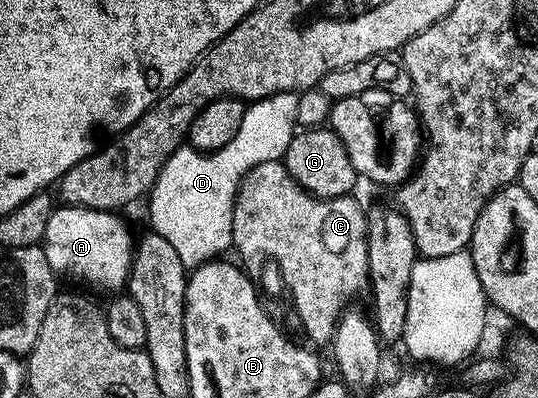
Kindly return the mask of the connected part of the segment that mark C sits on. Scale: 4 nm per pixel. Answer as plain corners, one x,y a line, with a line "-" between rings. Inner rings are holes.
272,160
271,162
259,162
259,166
255,166
241,179
241,185
237,191
235,198
235,206
233,207
233,217
231,218
231,234
233,235
233,248
235,252
241,255
240,263
246,269
254,270
260,264
265,264
269,259
277,260
277,268
282,272
281,280
289,287
289,296
293,299
293,308
297,311
297,316
301,319
301,328
314,340
312,343
328,345
333,339
333,329
336,328
341,313
350,307
349,300
353,300
362,291
363,293
369,287
369,267
367,266
367,212
357,200
353,200
352,195
340,196
339,198
319,198
312,196
310,192
306,192
303,186
299,186
291,178
289,171
285,169
281,160

